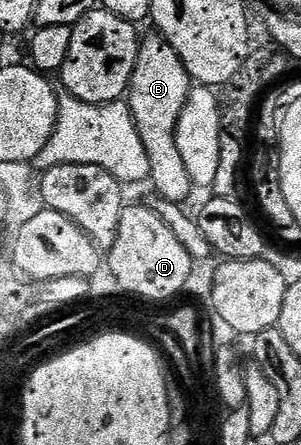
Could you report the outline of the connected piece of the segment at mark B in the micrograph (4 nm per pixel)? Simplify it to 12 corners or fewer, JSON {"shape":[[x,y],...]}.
{"shape":[[160,36],[140,43],[127,103],[148,181],[182,204],[194,188],[177,147],[191,79]]}

